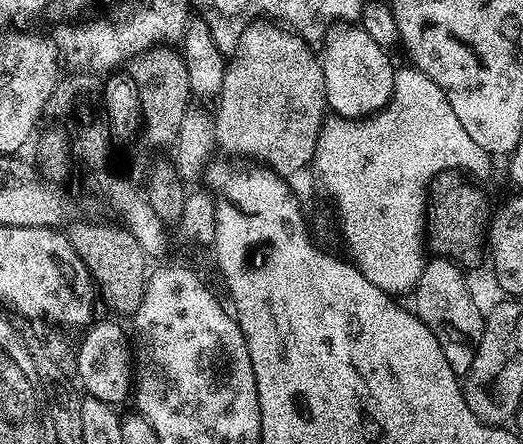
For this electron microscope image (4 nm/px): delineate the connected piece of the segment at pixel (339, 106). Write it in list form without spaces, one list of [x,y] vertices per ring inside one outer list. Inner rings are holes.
[[[344,21],[328,29],[321,44],[321,62],[327,106],[336,116],[362,119],[382,111],[390,103],[397,67],[387,55],[388,48],[377,45],[361,25]]]

